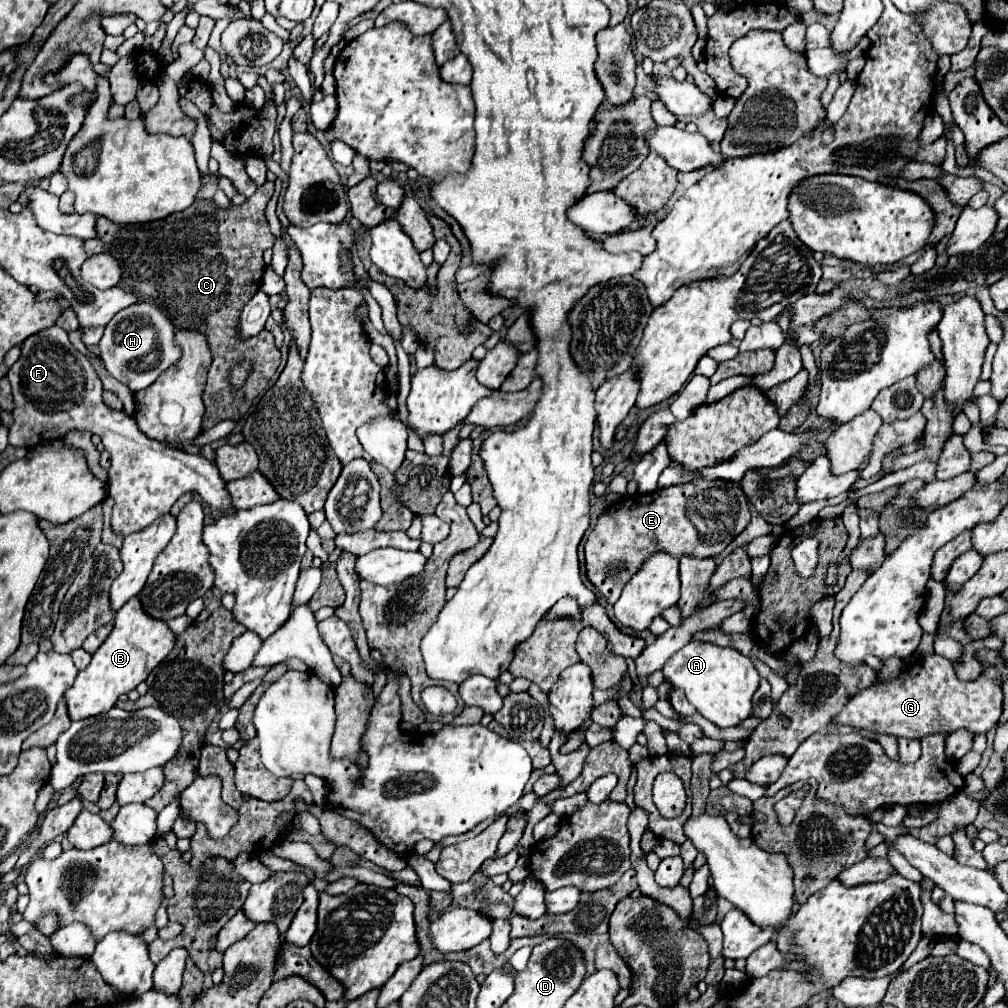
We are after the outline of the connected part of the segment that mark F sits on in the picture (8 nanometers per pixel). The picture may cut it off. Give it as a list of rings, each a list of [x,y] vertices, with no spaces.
[[[53,325],[27,337],[19,347],[21,357],[7,373],[15,401],[15,423],[9,429],[9,445],[27,449],[43,441],[61,439],[73,429],[97,433],[113,461],[109,469],[109,497],[115,499],[111,519],[115,533],[129,535],[133,531],[141,531],[159,515],[169,513],[171,505],[183,493],[193,489],[211,507],[213,519],[237,513],[215,461],[209,461],[199,453],[193,455],[183,449],[169,447],[165,441],[149,439],[137,427],[133,417],[105,405],[101,379],[97,377],[91,361],[71,345],[67,331]]]

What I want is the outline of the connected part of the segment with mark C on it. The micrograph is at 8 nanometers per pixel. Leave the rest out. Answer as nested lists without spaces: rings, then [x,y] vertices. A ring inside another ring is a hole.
[[[263,183],[255,195],[243,205],[221,209],[219,215],[221,235],[209,233],[217,225],[213,213],[183,211],[159,219],[153,223],[117,225],[105,217],[97,217],[97,237],[103,241],[107,253],[111,253],[121,269],[121,285],[141,295],[141,299],[153,301],[159,309],[173,319],[177,329],[193,329],[207,337],[213,363],[207,375],[205,387],[205,415],[201,429],[207,431],[223,419],[239,421],[251,409],[253,401],[265,393],[265,387],[281,363],[281,353],[275,347],[271,331],[263,329],[259,335],[241,339],[237,333],[239,317],[247,301],[261,287],[263,277],[263,251],[273,247],[275,237],[269,231],[265,219],[265,207],[273,197],[273,183]],[[251,361],[251,373],[243,383],[243,389],[231,391],[229,371],[241,363]]]

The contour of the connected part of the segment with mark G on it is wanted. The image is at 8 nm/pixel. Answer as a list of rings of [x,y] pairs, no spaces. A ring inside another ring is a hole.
[[[931,655],[921,659],[917,665],[907,667],[901,675],[903,679],[899,677],[889,683],[875,683],[871,689],[851,697],[833,723],[911,739],[919,739],[929,733],[953,733],[961,727],[971,733],[987,733],[999,723],[1003,693],[999,673],[993,667],[983,669],[981,677],[975,681],[961,681],[957,679],[949,659]]]

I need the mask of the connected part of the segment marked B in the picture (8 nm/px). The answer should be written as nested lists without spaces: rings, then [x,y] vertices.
[[[131,597],[117,611],[115,627],[109,639],[105,639],[105,643],[93,653],[91,663],[83,671],[79,671],[75,685],[67,689],[65,699],[69,717],[77,721],[109,711],[119,695],[125,695],[127,691],[135,689],[141,681],[147,679],[151,669],[171,653],[175,641],[177,635],[169,629],[169,625],[165,621],[147,615],[143,611],[139,597]]]

